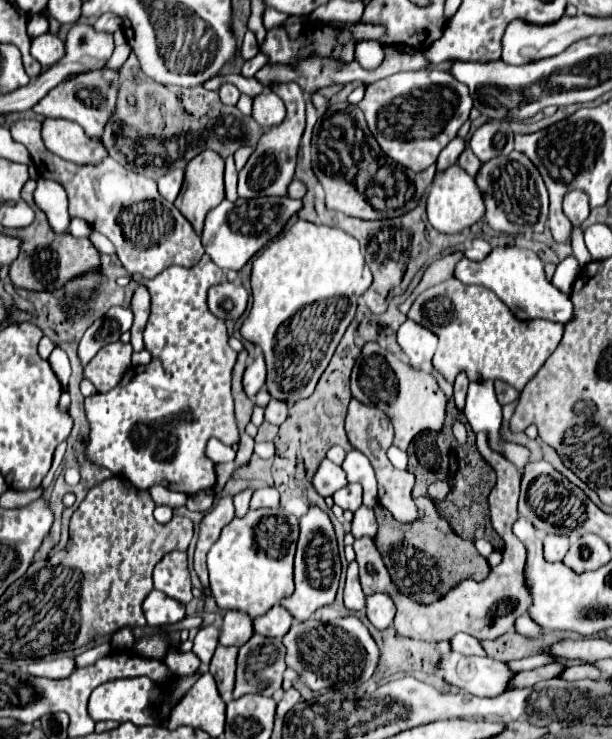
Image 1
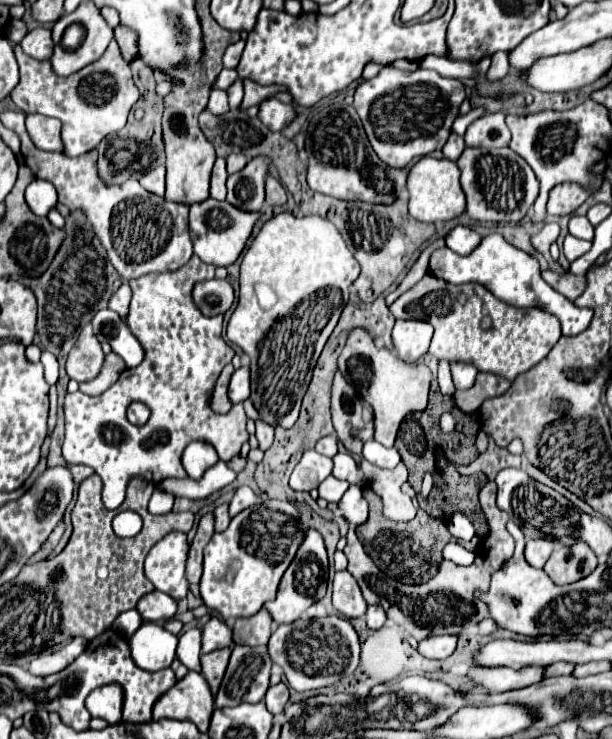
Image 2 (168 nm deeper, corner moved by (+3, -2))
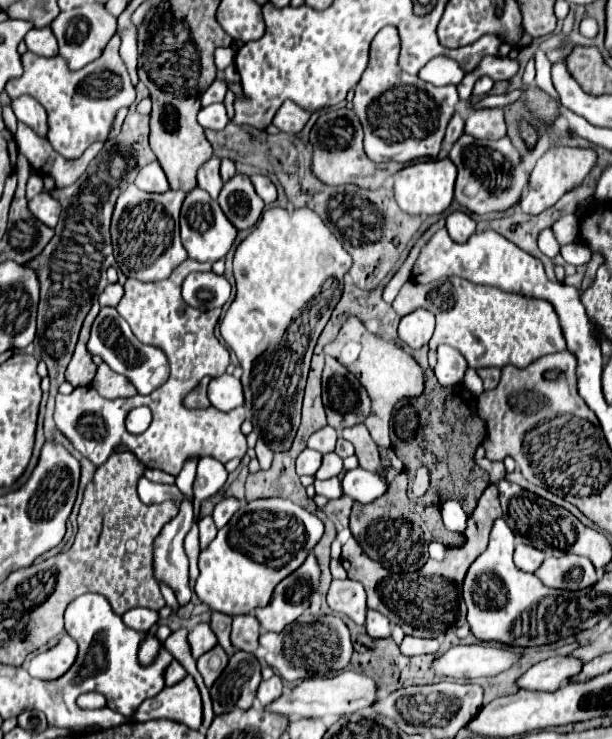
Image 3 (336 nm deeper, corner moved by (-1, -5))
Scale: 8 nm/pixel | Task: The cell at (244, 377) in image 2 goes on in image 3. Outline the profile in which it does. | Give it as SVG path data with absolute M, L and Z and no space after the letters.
M233 375L215 377L209 383L209 391L207 393L209 393L209 399L211 399L213 407L217 407L221 411L229 411L229 409L235 409L235 407L245 403L241 379L233 377Z

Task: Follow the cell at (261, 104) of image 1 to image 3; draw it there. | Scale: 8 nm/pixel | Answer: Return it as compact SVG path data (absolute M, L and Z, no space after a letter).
M285 101L279 107L279 111L273 119L273 125L285 133L299 133L307 121L309 121L309 113L305 109L301 109L293 101Z

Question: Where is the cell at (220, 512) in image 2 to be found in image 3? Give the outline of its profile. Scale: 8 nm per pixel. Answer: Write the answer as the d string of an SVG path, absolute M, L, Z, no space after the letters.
M209 515L209 517L203 517L201 521L199 521L199 533L201 533L201 549L205 549L215 537L217 537L217 527L215 527L215 523L213 523L213 517Z

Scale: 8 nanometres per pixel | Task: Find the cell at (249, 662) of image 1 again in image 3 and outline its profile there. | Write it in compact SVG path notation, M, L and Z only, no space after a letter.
M235 651L221 677L211 687L215 715L231 709L249 709L261 685L261 663L253 653Z

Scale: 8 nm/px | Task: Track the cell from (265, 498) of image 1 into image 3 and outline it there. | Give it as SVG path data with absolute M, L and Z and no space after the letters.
M225 497L221 503L217 503L215 511L213 511L213 521L215 525L221 529L229 523L229 519L237 513L237 509L241 507L241 501L237 497Z

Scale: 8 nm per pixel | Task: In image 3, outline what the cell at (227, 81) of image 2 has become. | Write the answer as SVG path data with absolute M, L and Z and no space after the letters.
M215 79L215 81L209 85L209 89L203 93L203 97L201 97L203 107L207 107L207 105L211 105L211 103L223 101L223 99L225 99L225 93L227 93L227 81L225 81L225 79Z

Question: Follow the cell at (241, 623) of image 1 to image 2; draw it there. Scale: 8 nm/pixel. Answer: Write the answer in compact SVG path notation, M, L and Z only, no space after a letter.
M211 618L203 630L201 630L201 652L207 654L207 652L213 652L213 650L219 650L223 646L231 646L233 644L233 638L231 638L231 628L217 620L217 618Z

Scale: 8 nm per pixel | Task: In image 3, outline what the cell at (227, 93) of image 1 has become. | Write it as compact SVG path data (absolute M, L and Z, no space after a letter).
M213 103L209 107L203 107L199 111L199 117L197 121L207 127L207 129L223 129L227 123L229 123L229 117L227 117L227 111L225 111L225 105L223 103Z

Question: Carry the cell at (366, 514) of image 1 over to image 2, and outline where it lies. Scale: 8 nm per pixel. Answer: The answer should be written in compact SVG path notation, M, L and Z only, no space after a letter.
M349 484L349 490L347 490L347 492L343 494L343 498L339 500L339 506L341 506L341 510L343 510L345 520L347 520L351 526L363 524L365 518L367 518L367 514L369 514L361 486Z

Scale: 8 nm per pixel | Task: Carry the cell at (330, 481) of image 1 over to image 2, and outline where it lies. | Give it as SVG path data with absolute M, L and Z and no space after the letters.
M307 450L291 474L293 490L309 492L309 490L317 488L321 480L331 476L331 466L333 466L331 458L315 452L315 450Z

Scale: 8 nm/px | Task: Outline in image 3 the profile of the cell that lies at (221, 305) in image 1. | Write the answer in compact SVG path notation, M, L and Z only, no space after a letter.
M191 273L183 283L183 299L187 305L209 311L223 307L231 297L231 285L215 273Z

